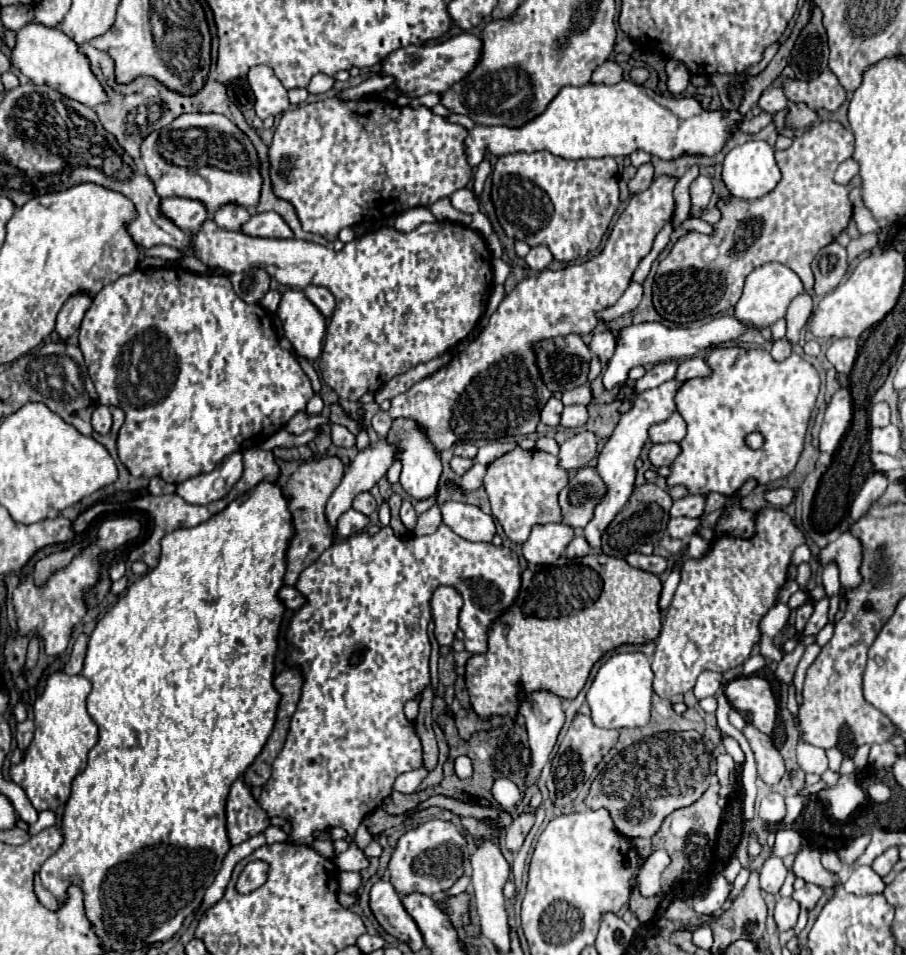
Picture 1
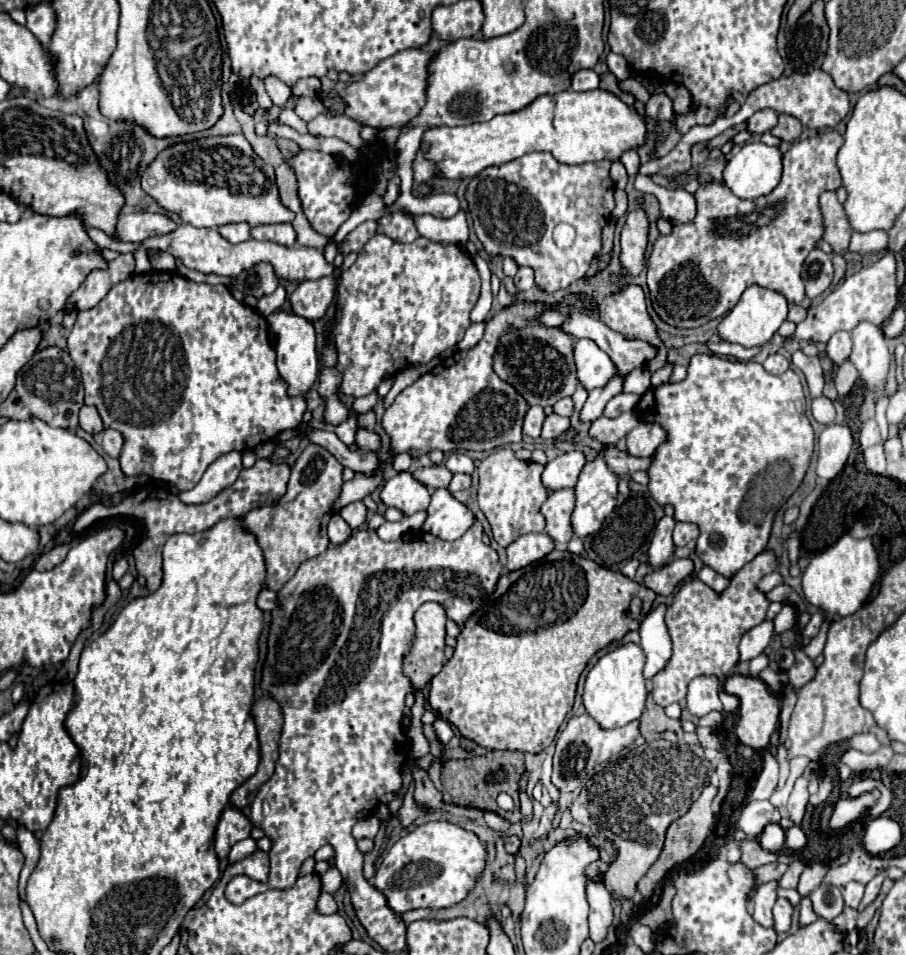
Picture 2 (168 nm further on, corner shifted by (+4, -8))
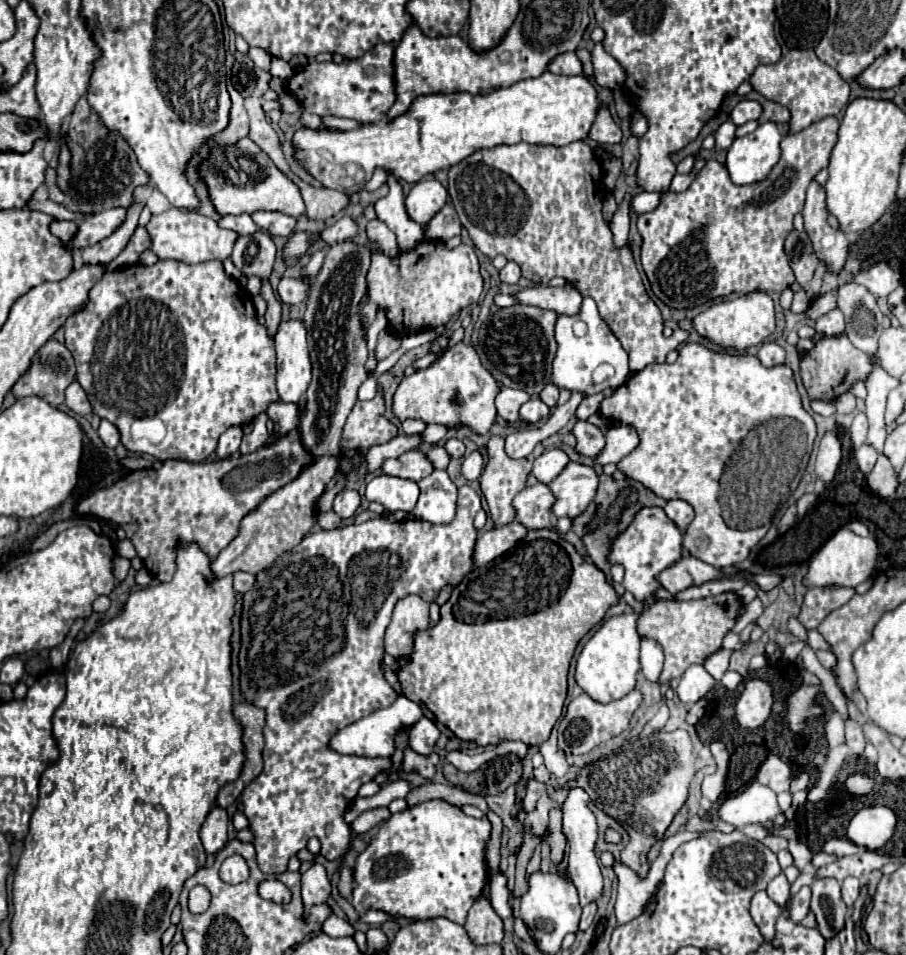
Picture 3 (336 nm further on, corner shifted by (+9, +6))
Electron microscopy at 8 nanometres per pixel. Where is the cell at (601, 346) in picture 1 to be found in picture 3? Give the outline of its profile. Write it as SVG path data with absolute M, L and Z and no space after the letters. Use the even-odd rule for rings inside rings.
M590 296L584 298L582 314L578 314L578 318L558 316L556 342L558 342L558 354L554 358L552 382L558 388L596 394L602 392L604 388L616 388L624 384L624 378L630 370L626 352L622 350L618 338L614 338L614 334L610 332L606 322L602 322L596 302Z

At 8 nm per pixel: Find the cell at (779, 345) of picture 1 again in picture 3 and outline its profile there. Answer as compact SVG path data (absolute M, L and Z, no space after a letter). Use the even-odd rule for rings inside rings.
M764 342L760 346L760 352L758 352L758 360L764 364L764 366L776 366L776 364L782 364L784 362L784 348L776 342Z

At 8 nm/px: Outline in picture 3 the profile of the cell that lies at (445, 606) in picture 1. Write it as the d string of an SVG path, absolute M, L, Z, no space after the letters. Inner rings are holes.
M420 596L402 598L392 614L392 622L386 630L384 646L396 660L408 658L414 652L414 636L420 630L430 628L430 604Z

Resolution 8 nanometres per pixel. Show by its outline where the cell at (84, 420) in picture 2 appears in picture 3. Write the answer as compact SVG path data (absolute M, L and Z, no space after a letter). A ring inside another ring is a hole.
M72 382L66 388L66 406L70 410L74 410L76 414L80 414L80 416L86 416L86 414L92 412L92 406L88 402L88 396L86 396L86 392L82 390L82 386L78 382Z

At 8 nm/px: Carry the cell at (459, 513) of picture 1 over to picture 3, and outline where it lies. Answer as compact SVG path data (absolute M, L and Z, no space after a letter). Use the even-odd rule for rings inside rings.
M434 470L434 474L420 480L418 486L420 498L410 514L432 524L450 524L456 516L458 488L448 474L444 470Z

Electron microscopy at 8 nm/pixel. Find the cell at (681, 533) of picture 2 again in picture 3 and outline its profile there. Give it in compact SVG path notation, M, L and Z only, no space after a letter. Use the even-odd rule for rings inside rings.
M670 500L666 506L664 506L664 512L666 516L678 526L680 532L684 532L688 528L688 524L692 522L694 518L694 510L688 502L684 500Z

